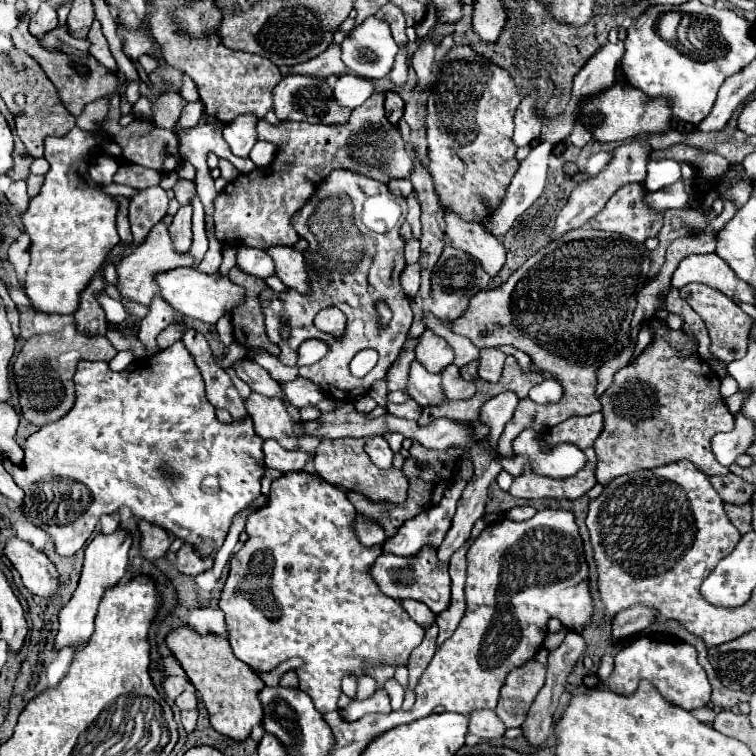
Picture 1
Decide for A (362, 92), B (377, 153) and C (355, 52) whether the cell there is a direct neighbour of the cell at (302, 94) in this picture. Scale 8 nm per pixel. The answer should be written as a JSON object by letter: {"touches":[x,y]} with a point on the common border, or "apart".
{"A":{"touches":[337,103]},"B":{"touches":[318,123]},"C":"apart"}

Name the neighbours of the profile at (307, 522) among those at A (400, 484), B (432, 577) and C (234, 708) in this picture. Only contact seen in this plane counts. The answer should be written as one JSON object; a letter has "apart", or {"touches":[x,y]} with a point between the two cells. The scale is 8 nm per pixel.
{"A":{"touches":[332,484]},"B":{"touches":[377,583]},"C":{"touches":[239,658]}}

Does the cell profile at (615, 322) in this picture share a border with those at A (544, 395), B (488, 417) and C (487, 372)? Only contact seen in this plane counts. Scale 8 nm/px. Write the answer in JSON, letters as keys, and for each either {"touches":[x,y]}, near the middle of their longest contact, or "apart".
{"A":{"touches":[552,402]},"B":{"touches":[505,427]},"C":{"touches":[487,346]}}

